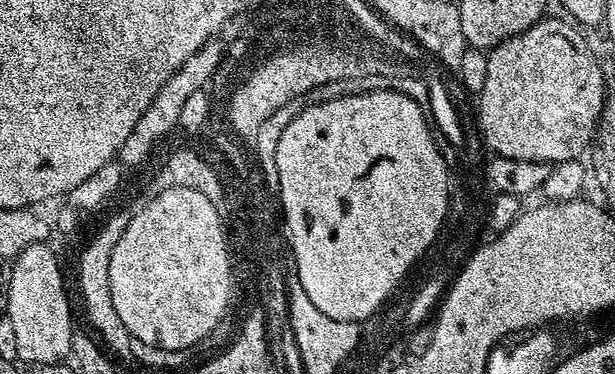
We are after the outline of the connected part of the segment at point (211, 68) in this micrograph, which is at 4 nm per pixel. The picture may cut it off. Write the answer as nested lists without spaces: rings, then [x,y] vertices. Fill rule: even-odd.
[[[216,43],[204,44],[193,56],[186,58],[186,62],[182,62],[179,70],[166,82],[166,86],[162,86],[162,90],[158,90],[154,102],[150,102],[150,106],[146,106],[146,114],[142,114],[142,118],[138,118],[138,126],[134,126],[134,130],[130,130],[130,138],[126,138],[126,142],[120,147],[118,160],[121,165],[129,166],[128,164],[142,163],[151,154],[152,147],[163,136],[177,131],[177,124],[186,98],[189,98],[190,94],[195,91],[207,89],[212,83],[212,76],[220,68],[226,48],[223,43],[221,45]]]

